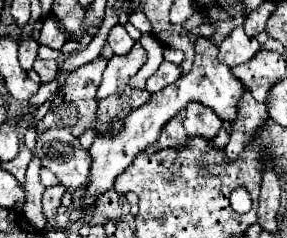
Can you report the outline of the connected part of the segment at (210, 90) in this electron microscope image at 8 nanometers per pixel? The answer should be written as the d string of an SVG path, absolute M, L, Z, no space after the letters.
M198 37L196 41L196 57L194 57L194 65L192 69L182 75L178 81L174 81L174 85L166 85L166 89L154 93L150 97L150 103L146 103L144 107L132 111L126 119L124 119L124 129L114 135L114 137L96 137L92 147L90 147L90 155L92 155L92 171L90 171L90 181L86 185L86 191L82 195L82 205L84 211L90 209L98 195L106 193L108 189L114 187L114 181L120 173L124 173L130 163L134 161L134 157L144 151L146 147L150 147L158 135L160 129L170 121L170 117L174 117L178 111L182 111L186 107L186 103L190 101L198 101L206 107L210 107L220 119L224 121L234 121L236 119L236 103L244 93L244 85L232 75L230 67L222 65L218 59L218 47L206 39L206 37Z

